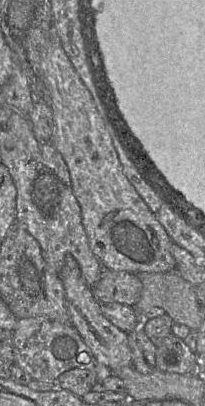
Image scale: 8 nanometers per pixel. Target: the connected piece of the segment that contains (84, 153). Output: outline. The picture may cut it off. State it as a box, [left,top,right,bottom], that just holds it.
[41,29,176,274]

